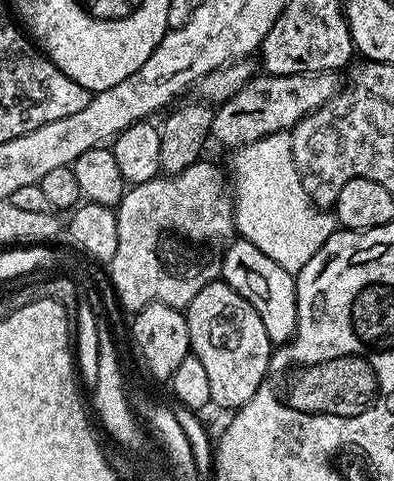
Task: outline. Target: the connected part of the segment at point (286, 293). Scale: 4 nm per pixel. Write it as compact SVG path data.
M241 238L230 241L222 256L221 279L226 281L232 290L236 290L260 314L260 322L264 322L264 330L268 330L271 345L281 346L289 342L296 330L296 286L295 273L284 270L280 262L272 262L268 254L260 250L260 246L252 246L252 242Z

